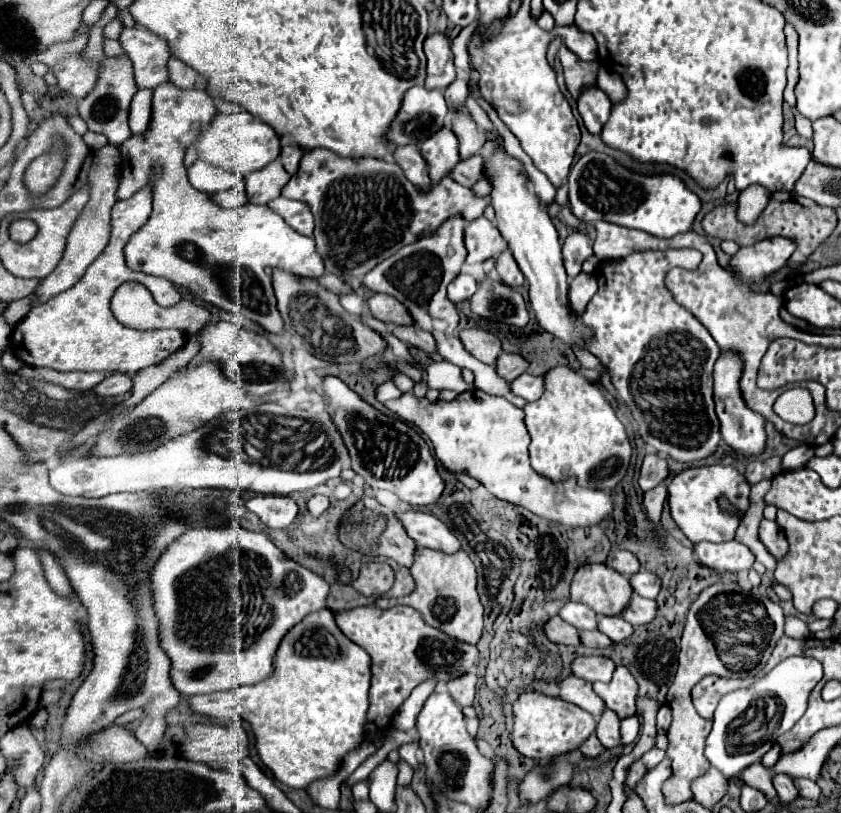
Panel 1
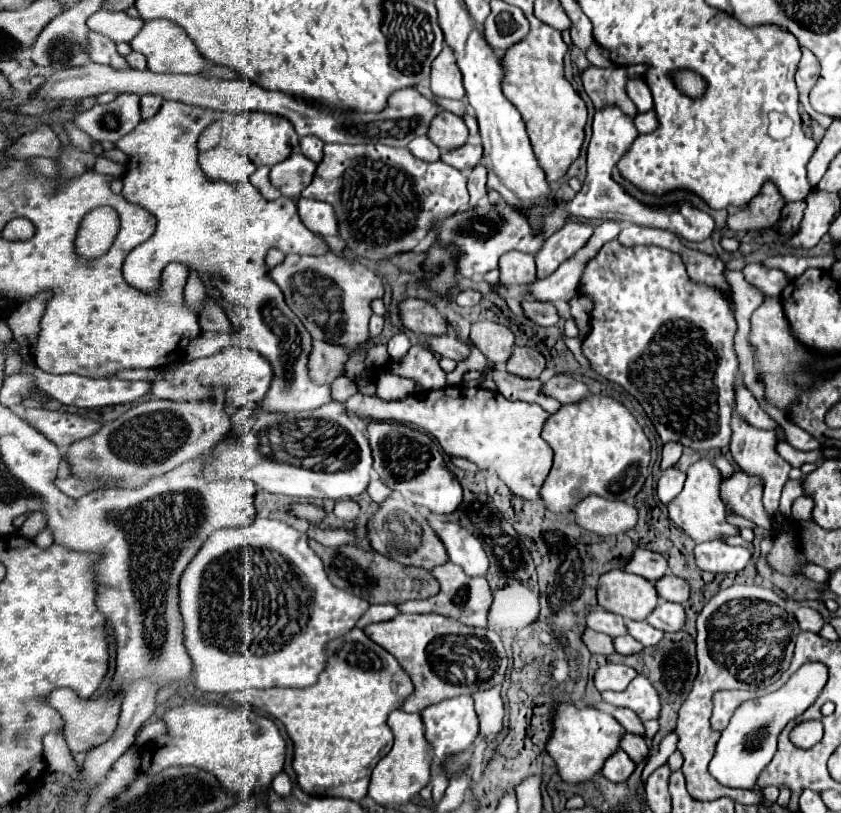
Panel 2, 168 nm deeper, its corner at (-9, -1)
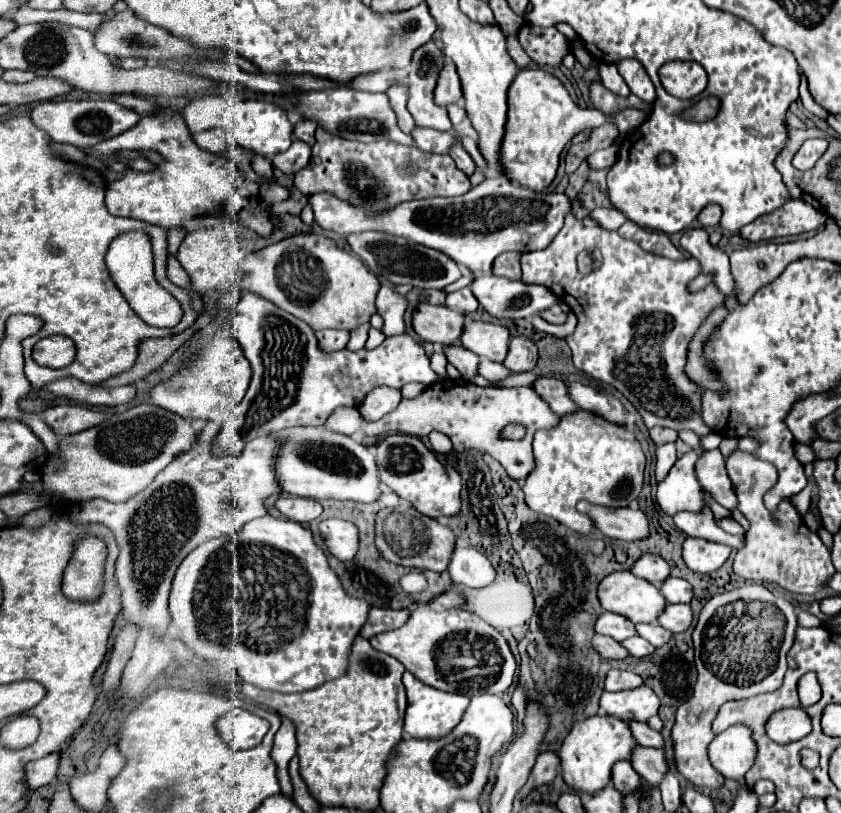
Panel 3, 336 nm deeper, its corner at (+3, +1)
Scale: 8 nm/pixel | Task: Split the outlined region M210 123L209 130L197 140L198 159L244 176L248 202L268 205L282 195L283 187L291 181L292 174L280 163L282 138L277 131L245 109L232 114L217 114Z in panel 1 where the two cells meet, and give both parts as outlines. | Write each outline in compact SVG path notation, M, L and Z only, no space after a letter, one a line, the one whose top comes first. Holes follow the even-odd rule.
M245 109L232 114L217 114L210 123L209 130L197 140L198 159L205 160L207 164L247 177L251 172L279 159L282 138L270 124Z
M280 159L273 160L264 168L251 172L244 177L248 202L268 205L271 200L282 195L283 187L291 181L291 178L292 174L285 170Z

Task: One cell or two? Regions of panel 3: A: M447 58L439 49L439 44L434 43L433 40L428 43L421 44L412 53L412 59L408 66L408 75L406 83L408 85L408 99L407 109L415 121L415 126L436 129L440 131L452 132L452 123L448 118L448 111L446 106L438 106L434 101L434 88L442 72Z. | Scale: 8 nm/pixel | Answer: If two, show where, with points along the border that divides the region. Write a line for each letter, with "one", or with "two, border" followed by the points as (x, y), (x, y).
A: one

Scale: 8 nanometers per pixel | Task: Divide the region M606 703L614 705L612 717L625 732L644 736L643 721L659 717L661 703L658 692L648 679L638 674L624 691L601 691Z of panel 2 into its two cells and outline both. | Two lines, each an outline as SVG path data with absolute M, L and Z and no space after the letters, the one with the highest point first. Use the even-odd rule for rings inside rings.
M638 674L630 681L624 691L601 691L606 703L614 706L627 707L643 722L659 717L661 703L658 692L648 679Z
M614 706L612 717L624 727L625 732L644 736L643 722L627 707Z

